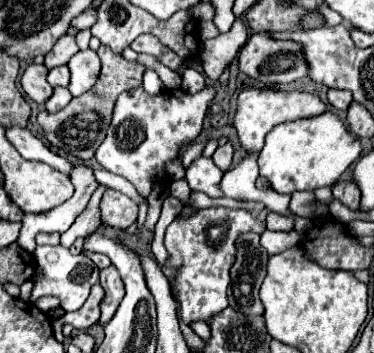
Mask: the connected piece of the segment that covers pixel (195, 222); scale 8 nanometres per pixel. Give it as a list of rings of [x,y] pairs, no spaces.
[[[206,208],[190,218],[178,218],[166,228],[164,246],[168,258],[162,268],[176,270],[172,290],[180,304],[180,318],[184,324],[190,326],[196,320],[208,322],[216,312],[222,312],[228,306],[226,290],[230,284],[230,268],[236,260],[236,240],[244,232],[262,230],[262,226],[264,224],[252,218],[246,210]]]

